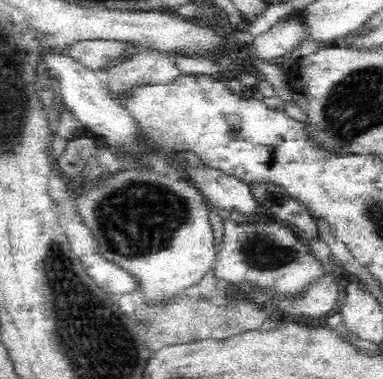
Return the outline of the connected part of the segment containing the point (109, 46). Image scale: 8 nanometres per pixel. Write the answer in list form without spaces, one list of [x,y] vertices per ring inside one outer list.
[[[75,40],[67,48],[67,53],[83,66],[97,71],[107,60],[117,57],[129,46],[118,40]]]

